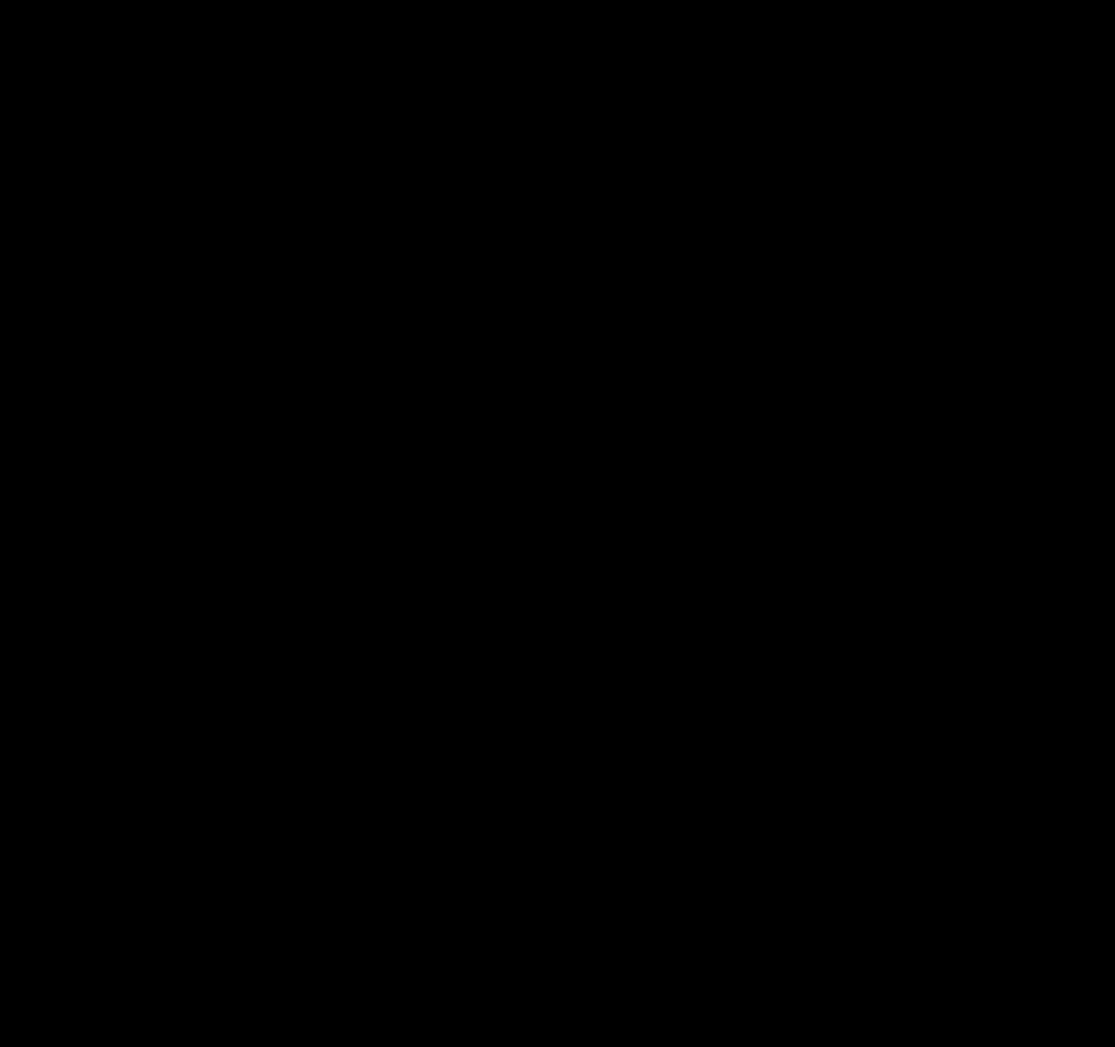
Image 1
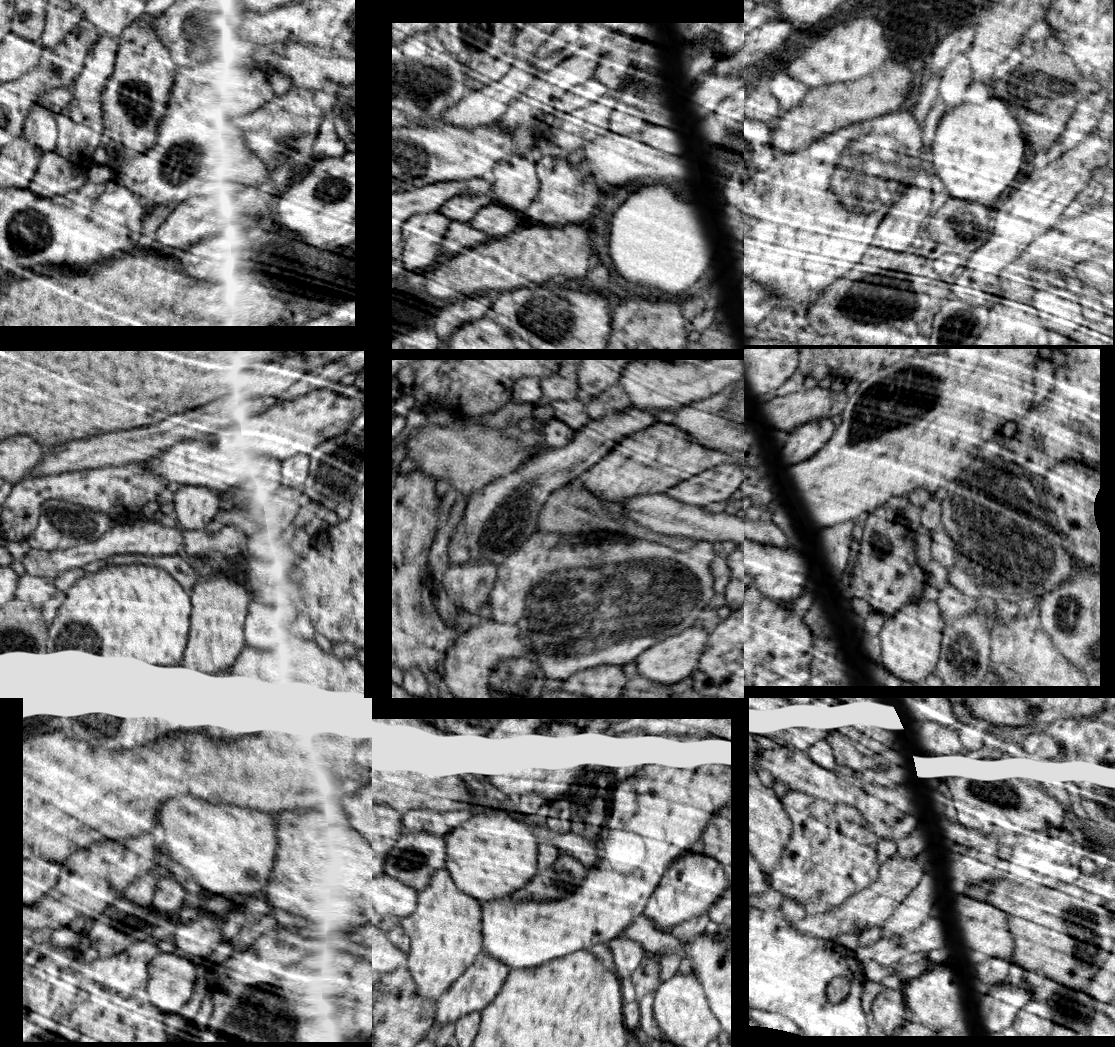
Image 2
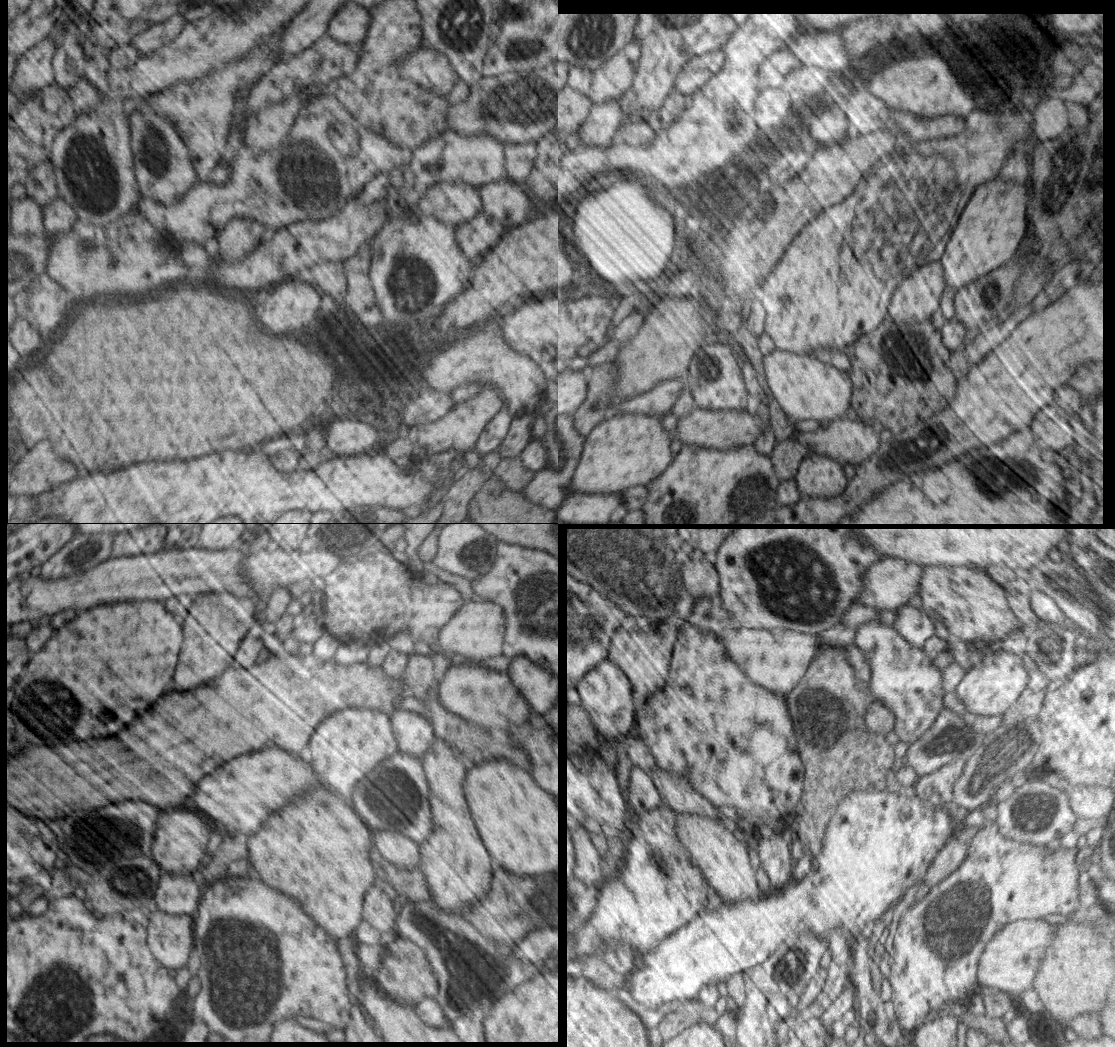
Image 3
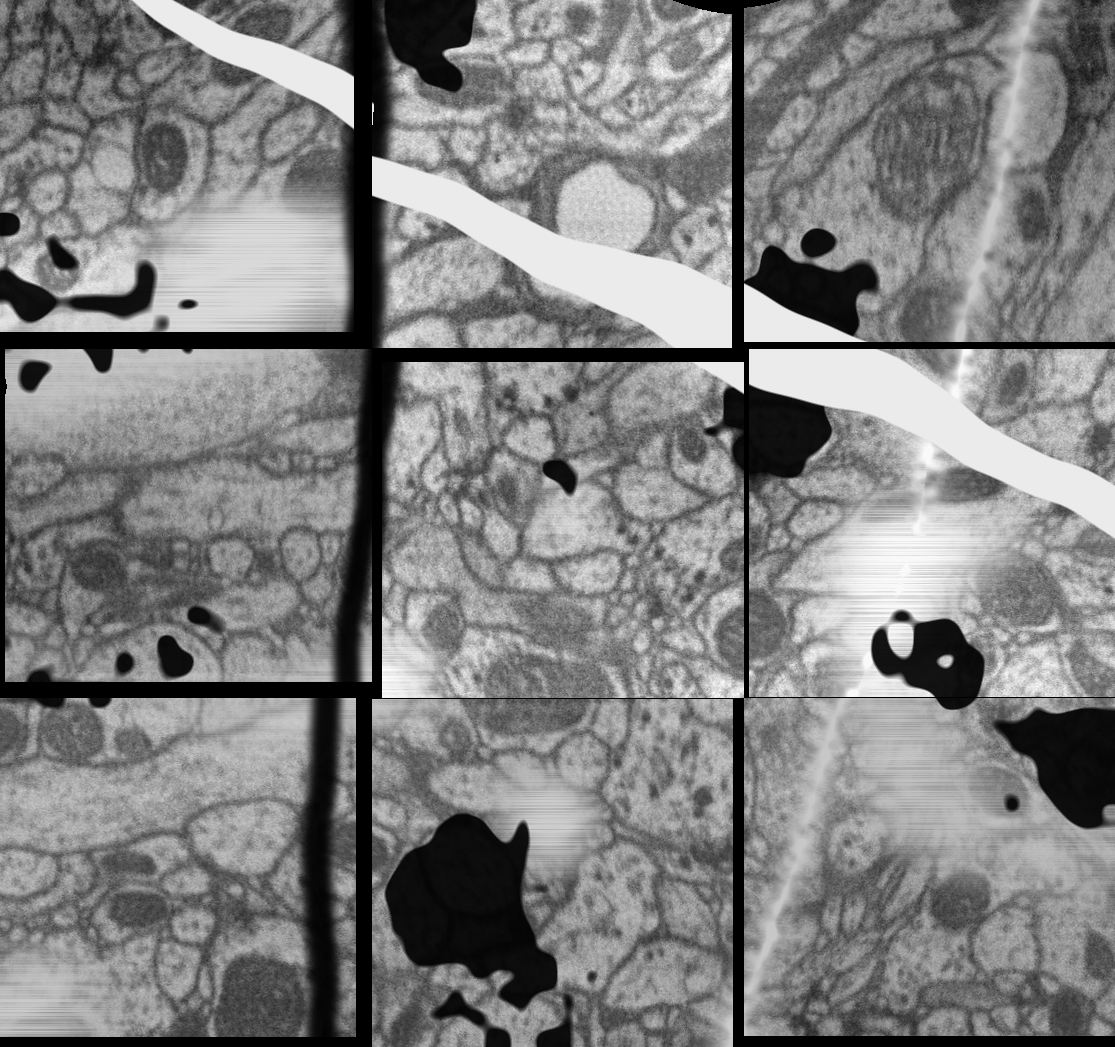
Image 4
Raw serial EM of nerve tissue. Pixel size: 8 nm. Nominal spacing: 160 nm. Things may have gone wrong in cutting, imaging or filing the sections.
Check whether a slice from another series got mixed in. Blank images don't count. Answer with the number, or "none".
none

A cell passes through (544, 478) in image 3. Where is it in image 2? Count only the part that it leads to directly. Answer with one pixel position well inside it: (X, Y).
(668, 516)

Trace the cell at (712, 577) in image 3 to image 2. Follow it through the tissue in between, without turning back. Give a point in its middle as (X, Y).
(761, 531)

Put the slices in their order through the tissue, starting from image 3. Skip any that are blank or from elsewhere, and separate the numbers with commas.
3, 4, 2

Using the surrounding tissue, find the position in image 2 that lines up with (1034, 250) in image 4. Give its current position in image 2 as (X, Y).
(979, 246)

